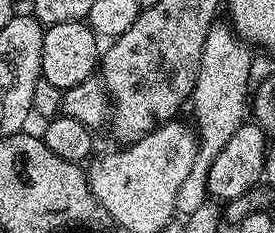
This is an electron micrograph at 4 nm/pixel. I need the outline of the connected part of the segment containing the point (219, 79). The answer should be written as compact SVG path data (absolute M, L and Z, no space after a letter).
M221 19L208 27L203 53L200 55L199 73L190 95L193 107L195 132L198 138L197 153L185 181L177 193L176 212L183 217L200 212L209 194L206 189L207 173L218 153L227 145L232 134L245 122L247 115L247 83L251 73L250 46L234 31L234 28Z

